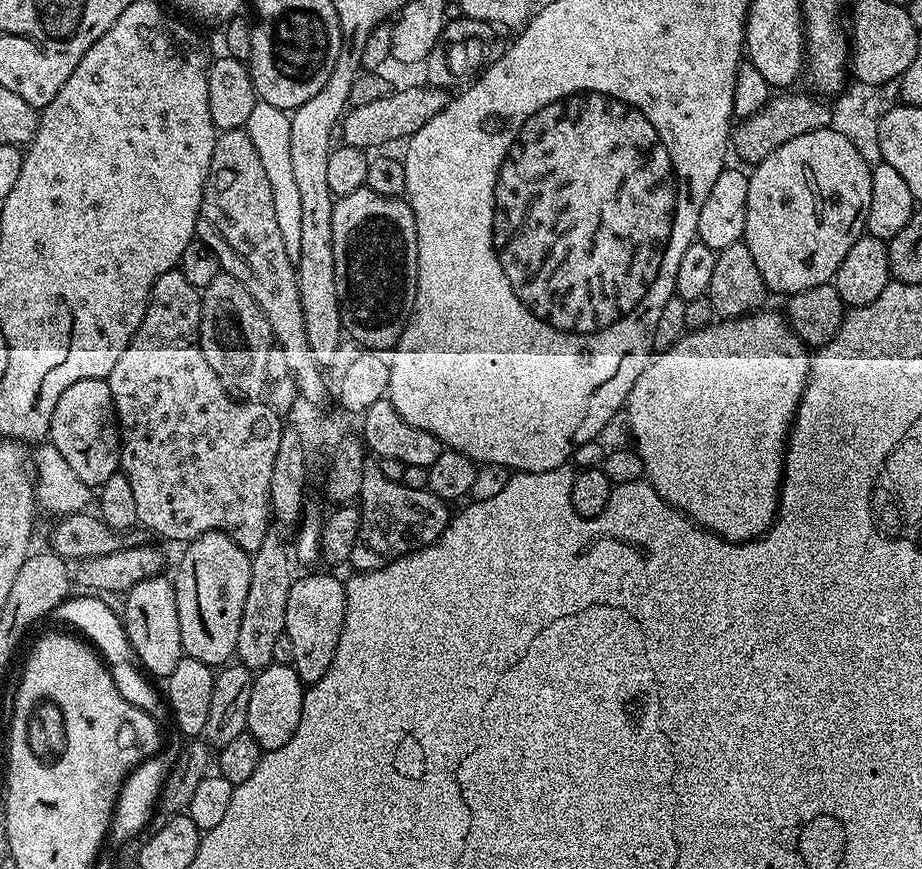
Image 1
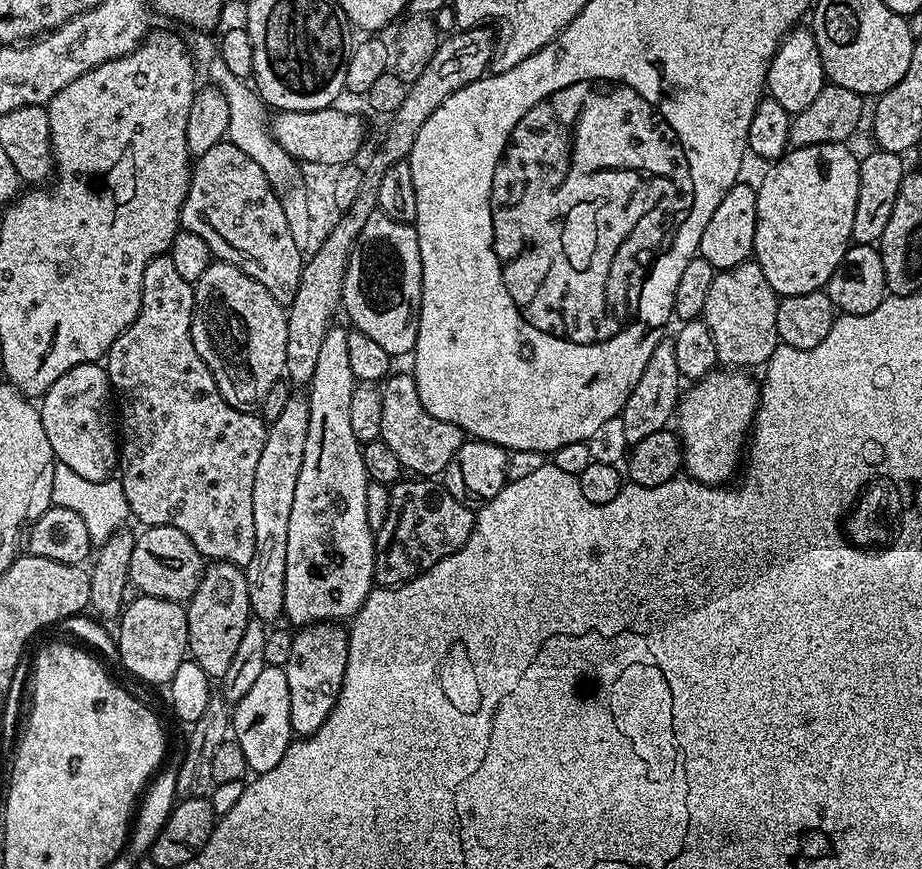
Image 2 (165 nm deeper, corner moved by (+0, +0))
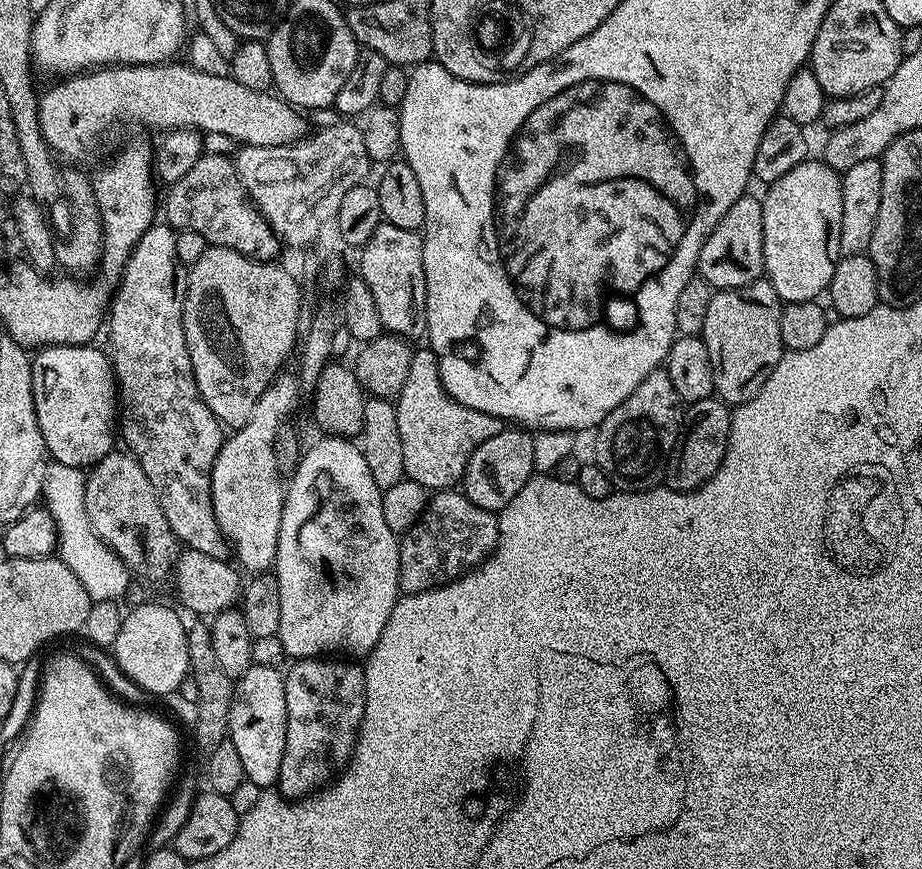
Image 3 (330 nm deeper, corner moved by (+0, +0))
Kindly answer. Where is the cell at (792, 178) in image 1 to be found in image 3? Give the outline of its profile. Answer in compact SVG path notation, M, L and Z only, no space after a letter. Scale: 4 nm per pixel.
M809 158L803 160L798 166L794 166L794 170L790 170L787 174L782 174L782 178L778 178L774 183L767 185L765 192L768 193L763 193L762 230L764 231L764 271L766 279L772 283L774 290L784 304L814 300L816 295L828 290L828 283L834 278L836 264L842 259L840 254L840 231L842 230L842 186L840 185L840 177L841 173L834 171L829 164L824 163L823 159L816 158L815 160L815 158Z

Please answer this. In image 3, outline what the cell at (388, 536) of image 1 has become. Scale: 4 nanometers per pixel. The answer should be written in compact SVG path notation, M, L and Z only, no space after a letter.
M440 490L429 499L420 521L399 537L398 582L403 595L422 594L457 580L479 568L492 555L498 542L500 520L497 513L474 506L460 490Z

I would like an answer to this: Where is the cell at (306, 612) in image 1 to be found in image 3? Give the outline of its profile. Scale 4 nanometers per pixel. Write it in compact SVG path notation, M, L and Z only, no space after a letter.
M344 658L298 660L291 666L284 678L288 725L278 791L288 798L293 795L288 784L300 784L295 795L303 798L325 787L351 760L366 706L366 678L359 663Z

